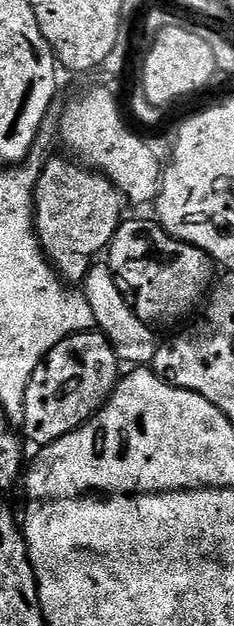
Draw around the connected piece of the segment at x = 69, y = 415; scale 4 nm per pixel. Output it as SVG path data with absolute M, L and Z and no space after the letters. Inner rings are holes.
M99 330L84 331L80 335L72 335L69 339L64 339L58 345L54 345L54 349L50 349L48 356L38 365L38 369L34 369L34 377L30 377L30 385L26 385L23 438L29 444L30 442L36 443L35 446L41 448L48 443L58 441L71 431L77 431L107 403L121 375L122 364L116 357L112 342Z

